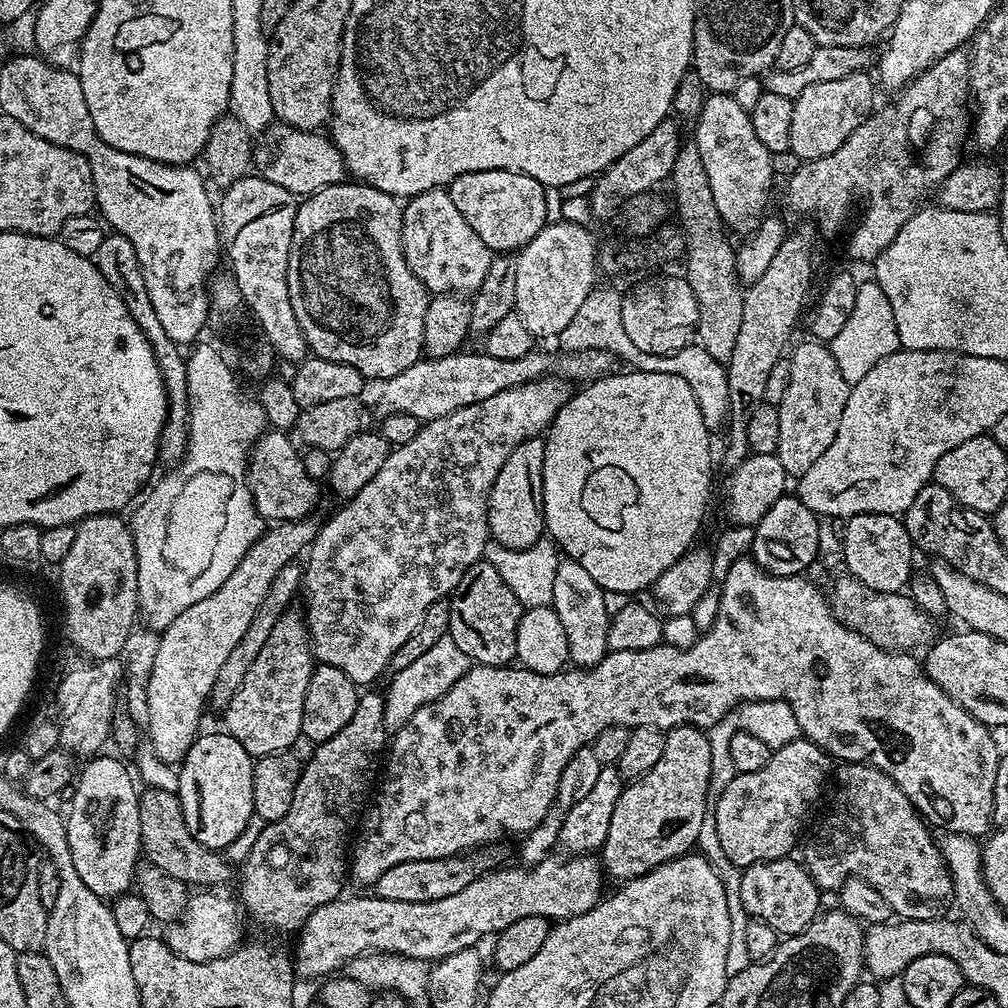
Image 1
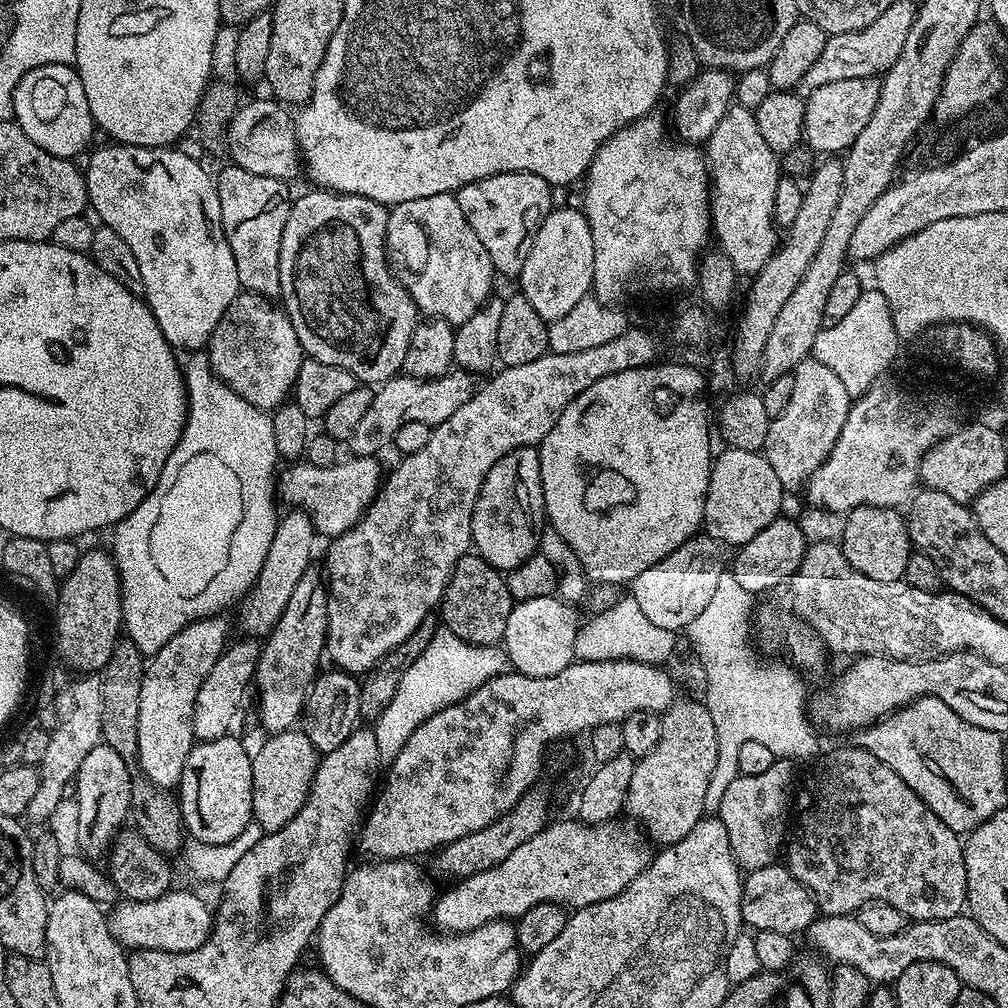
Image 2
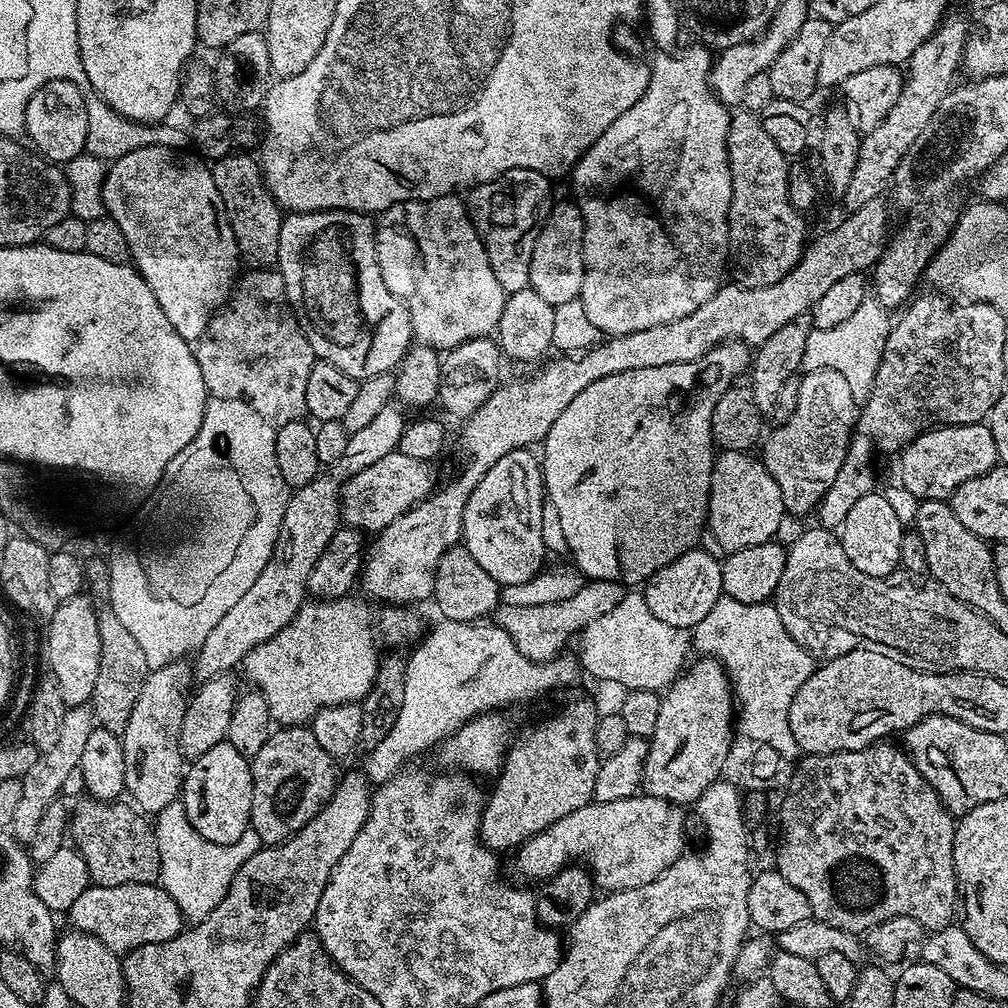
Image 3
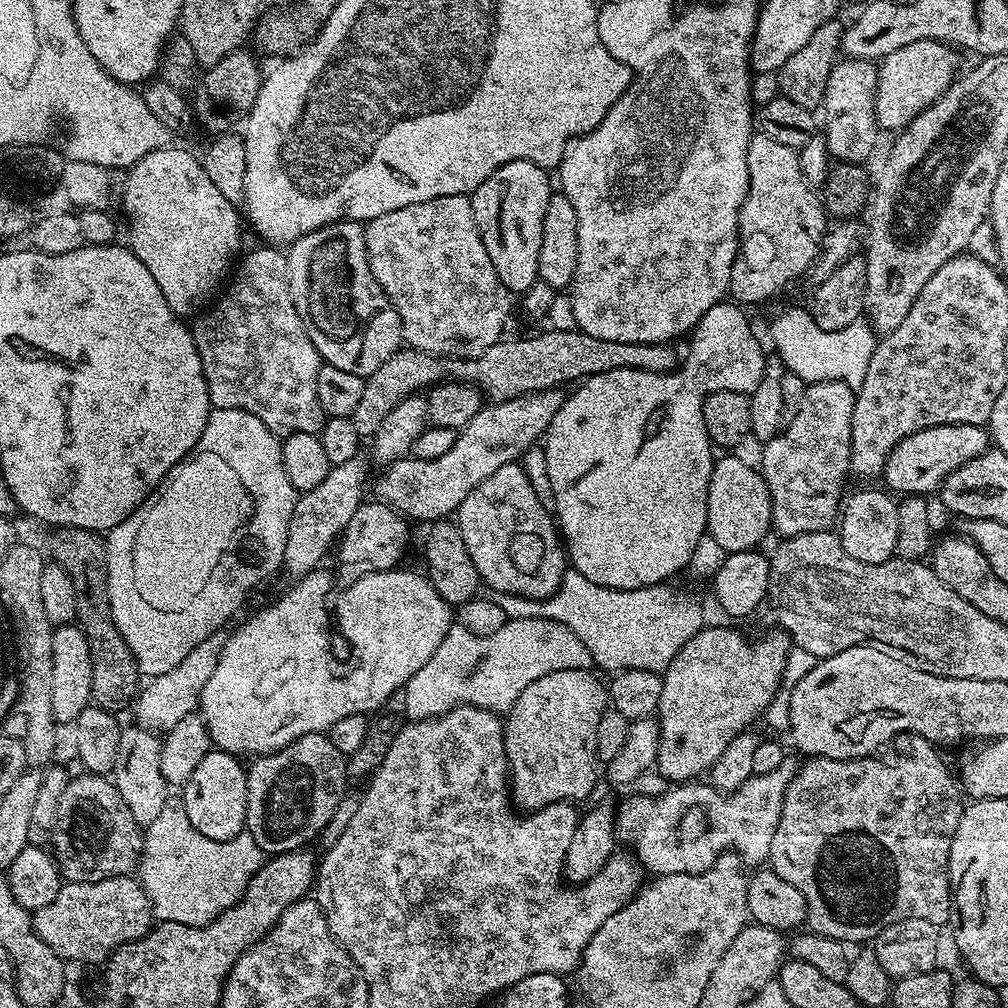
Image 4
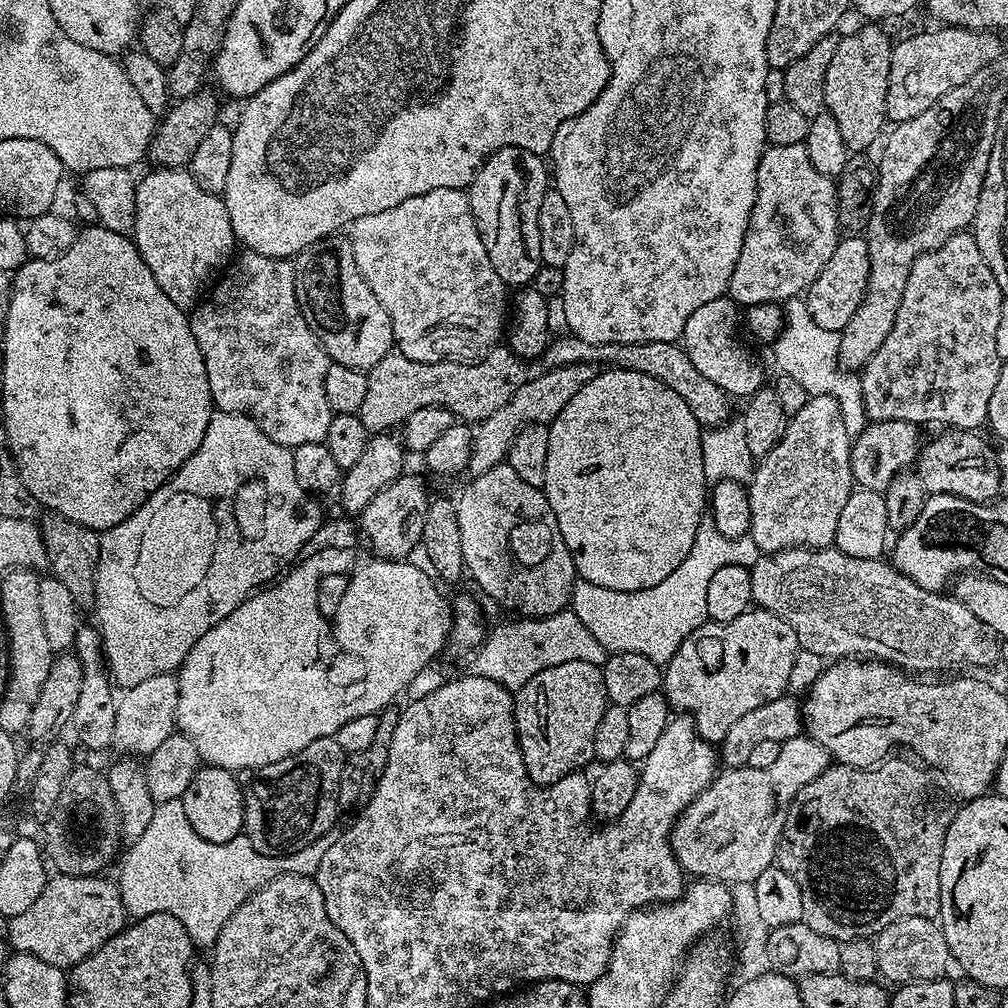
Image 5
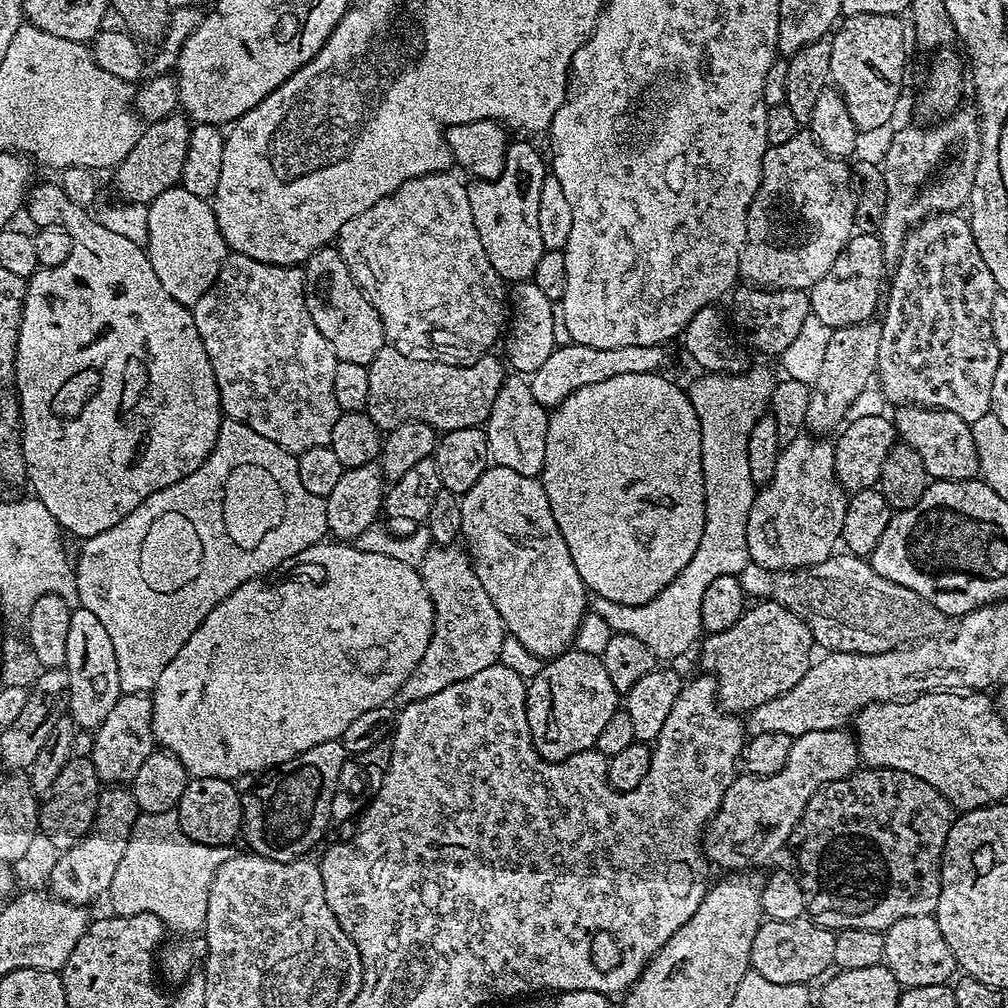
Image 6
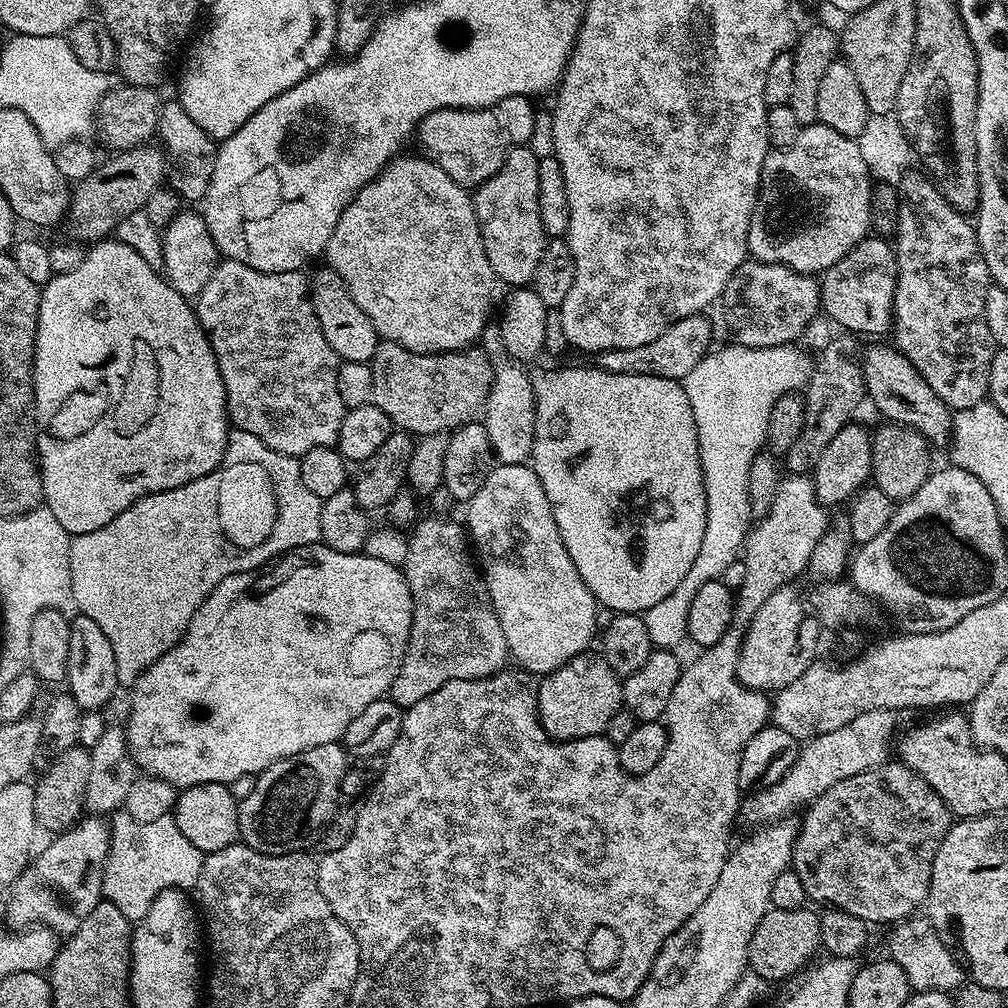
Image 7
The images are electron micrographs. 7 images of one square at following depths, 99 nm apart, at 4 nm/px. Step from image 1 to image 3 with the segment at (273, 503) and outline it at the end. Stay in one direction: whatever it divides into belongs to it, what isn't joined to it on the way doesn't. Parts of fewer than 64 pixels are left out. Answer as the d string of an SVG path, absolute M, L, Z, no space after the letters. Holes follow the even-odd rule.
M395 451L386 454L379 462L358 470L358 474L344 483L340 490L340 514L343 523L350 528L359 528L368 534L381 532L394 518L406 514L418 502L422 502L438 487L436 472L427 460L406 458L406 454Z

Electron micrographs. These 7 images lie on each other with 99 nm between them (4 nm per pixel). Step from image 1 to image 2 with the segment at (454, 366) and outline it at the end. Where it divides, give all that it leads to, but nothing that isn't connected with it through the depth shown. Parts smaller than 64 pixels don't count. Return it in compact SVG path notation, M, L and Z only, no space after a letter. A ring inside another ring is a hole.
M449 370L446 375L433 380L415 380L413 376L397 374L391 380L384 381L373 391L370 407L366 414L354 426L352 436L346 441L347 447L357 456L376 456L379 448L388 448L394 434L398 434L406 422L426 422L435 426L446 422L458 406L462 406L472 397L474 391L473 377L463 370Z

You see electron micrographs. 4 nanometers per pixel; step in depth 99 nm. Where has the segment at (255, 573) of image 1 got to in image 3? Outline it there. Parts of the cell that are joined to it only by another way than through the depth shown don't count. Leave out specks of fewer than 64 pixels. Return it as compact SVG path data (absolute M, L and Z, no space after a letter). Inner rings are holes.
M177 662L174 664L167 664L161 668L151 669L146 678L146 682L142 686L142 694L138 694L138 702L134 702L134 710L130 710L130 722L126 722L123 732L119 733L120 741L122 742L122 762L124 763L124 792L130 797L131 803L135 805L139 811L145 814L155 814L163 810L166 806L170 806L170 802L181 799L182 789L184 787L184 773L186 771L186 757L180 753L180 730L182 728L182 718L184 711L188 705L190 696L190 687L188 683L193 683L194 672L191 667L187 668L187 663Z

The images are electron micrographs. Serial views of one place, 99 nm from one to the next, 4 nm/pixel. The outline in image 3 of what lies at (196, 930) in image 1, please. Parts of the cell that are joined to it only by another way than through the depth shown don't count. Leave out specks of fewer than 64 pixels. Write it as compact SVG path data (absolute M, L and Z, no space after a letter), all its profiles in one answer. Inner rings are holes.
M159 883L126 886L92 884L69 906L66 916L72 919L71 927L75 931L98 938L98 942L117 954L127 954L138 946L154 942L166 942L182 931L178 906Z

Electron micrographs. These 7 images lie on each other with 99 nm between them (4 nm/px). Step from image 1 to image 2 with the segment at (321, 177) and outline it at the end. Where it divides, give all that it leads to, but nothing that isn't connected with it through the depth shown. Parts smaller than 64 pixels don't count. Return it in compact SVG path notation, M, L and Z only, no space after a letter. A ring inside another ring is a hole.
M267 99L252 100L249 104L244 102L239 105L228 124L226 152L227 155L232 155L231 163L242 170L250 170L250 174L262 174L266 178L292 182L302 172L302 157L296 141L296 122L293 113L285 105L275 99Z

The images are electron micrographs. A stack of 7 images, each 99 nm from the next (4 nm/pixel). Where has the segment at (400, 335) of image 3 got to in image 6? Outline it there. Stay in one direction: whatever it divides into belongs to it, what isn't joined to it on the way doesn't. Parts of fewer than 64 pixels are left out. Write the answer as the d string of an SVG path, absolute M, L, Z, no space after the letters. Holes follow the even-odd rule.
M339 247L319 248L314 254L308 255L302 271L306 310L310 310L314 326L318 326L318 334L322 334L326 342L330 342L336 359L371 364L378 350L386 346L384 323L378 310L374 310L372 303L364 297L362 290L354 282L350 270L346 270L346 262Z

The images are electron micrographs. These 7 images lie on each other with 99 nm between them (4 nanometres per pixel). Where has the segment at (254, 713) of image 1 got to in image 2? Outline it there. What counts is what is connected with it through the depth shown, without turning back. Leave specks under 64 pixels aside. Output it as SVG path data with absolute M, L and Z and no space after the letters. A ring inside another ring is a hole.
M309 566L298 578L282 618L272 627L263 641L256 663L254 692L260 695L260 724L265 733L287 732L301 719L304 697L321 667L320 656L325 655L328 639L328 586L326 576L316 566ZM317 667L317 668L316 668Z

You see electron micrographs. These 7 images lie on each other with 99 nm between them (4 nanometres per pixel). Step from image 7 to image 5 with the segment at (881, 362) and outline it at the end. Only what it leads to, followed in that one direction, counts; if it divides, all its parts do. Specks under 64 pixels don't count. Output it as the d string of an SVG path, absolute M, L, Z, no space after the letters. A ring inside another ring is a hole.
M954 428L944 430L941 436L925 443L916 458L914 471L922 478L925 493L954 494L958 498L966 498L970 502L987 504L1001 495L1000 457L997 449L992 449L976 430Z

